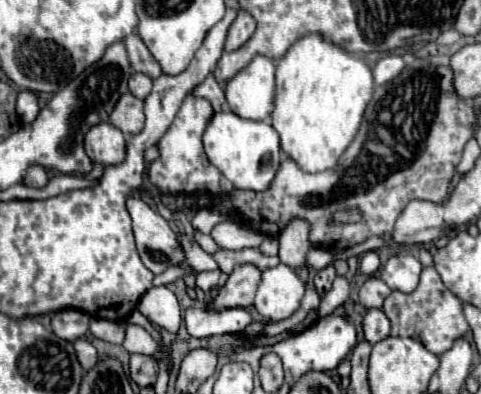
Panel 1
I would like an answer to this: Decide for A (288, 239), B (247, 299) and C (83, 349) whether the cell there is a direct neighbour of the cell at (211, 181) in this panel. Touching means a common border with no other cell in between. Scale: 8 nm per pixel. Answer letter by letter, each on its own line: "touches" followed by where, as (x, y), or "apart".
A: apart
B: apart
C: apart

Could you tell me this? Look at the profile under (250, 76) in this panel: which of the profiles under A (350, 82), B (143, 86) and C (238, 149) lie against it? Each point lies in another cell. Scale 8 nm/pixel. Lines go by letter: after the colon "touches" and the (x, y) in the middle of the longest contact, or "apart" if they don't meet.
A: touches (275, 89)
B: apart
C: touches (249, 118)

